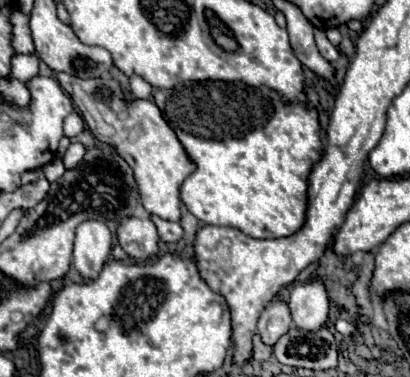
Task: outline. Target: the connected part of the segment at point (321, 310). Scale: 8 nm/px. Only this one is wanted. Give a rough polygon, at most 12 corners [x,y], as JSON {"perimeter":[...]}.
{"perimeter":[[320,276],[292,288],[290,312],[302,330],[328,320],[330,300]]}

